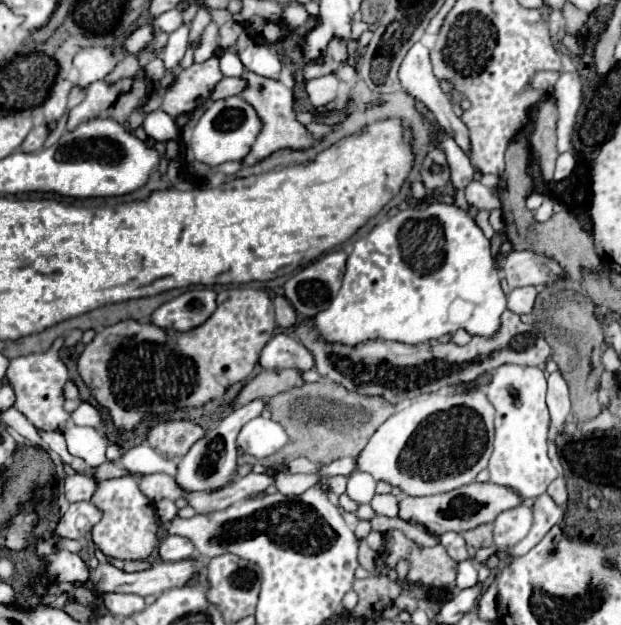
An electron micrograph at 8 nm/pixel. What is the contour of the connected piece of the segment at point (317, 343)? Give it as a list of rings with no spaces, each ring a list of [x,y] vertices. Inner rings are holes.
[[[509,310],[501,316],[499,330],[485,338],[473,336],[469,344],[457,346],[453,342],[439,344],[427,342],[417,346],[407,346],[401,342],[389,340],[369,340],[357,346],[337,346],[327,344],[313,334],[309,322],[295,326],[295,336],[303,342],[307,350],[311,350],[315,358],[315,370],[321,378],[335,380],[345,386],[349,392],[367,394],[367,396],[383,396],[389,404],[401,404],[403,400],[419,398],[421,394],[433,394],[441,388],[467,384],[491,372],[503,364],[519,364],[519,366],[539,366],[545,368],[551,350],[545,342],[543,334],[533,328],[533,324],[521,322],[521,318]]]

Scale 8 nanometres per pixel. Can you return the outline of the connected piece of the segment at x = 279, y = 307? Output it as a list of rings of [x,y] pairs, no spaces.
[[[275,296],[273,298],[273,304],[275,304],[277,326],[279,328],[293,328],[297,324],[297,312],[289,304],[289,300],[285,296]]]

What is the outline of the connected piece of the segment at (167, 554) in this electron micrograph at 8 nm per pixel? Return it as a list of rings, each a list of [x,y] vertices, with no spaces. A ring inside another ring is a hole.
[[[169,536],[159,542],[159,556],[167,562],[185,560],[195,554],[195,546],[183,536]]]

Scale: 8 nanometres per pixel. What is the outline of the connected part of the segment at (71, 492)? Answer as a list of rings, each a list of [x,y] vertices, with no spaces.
[[[71,474],[71,476],[65,476],[63,496],[67,502],[81,502],[81,500],[89,500],[95,488],[97,488],[97,482],[93,478],[85,474]]]

